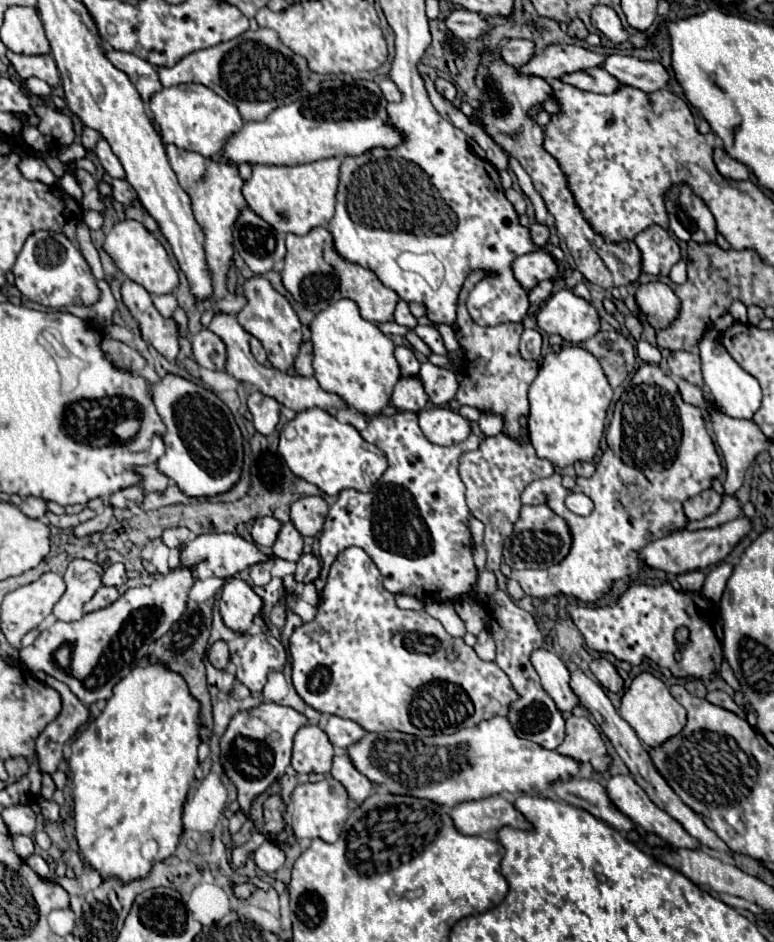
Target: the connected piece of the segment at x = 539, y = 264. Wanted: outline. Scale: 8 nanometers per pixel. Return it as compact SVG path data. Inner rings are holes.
M538 249L538 251L522 255L514 261L514 275L516 275L518 283L526 291L530 291L544 279L556 281L560 275L560 269L558 269L556 259L550 253Z

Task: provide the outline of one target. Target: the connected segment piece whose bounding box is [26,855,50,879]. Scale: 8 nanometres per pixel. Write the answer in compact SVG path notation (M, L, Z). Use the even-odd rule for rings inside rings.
M32 855L26 863L28 863L28 865L32 867L32 871L36 871L42 879L48 879L48 875L50 875L50 865L48 865L40 855Z

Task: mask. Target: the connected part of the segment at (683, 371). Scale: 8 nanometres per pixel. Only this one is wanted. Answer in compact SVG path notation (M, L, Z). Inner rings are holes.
M674 351L668 357L668 367L670 367L672 375L682 377L682 379L686 379L692 385L698 385L702 389L702 393L704 393L704 399L708 403L712 403L710 401L710 395L704 391L704 381L702 381L702 373L700 373L700 357L696 353L690 353L690 351Z

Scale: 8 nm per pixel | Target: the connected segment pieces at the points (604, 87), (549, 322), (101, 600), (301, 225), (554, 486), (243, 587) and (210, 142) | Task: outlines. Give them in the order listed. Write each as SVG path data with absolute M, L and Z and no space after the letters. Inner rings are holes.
M602 67L564 75L562 81L570 83L578 89L584 89L584 91L596 91L596 93L606 93L606 95L618 91L618 87L620 87L620 81L612 79L612 75L608 75L608 71L604 71Z
M560 289L538 309L538 327L548 335L558 333L562 339L578 345L598 333L600 319L590 301Z
M100 587L100 589L96 591L96 595L84 605L84 611L90 613L90 611L98 611L98 609L102 609L102 607L108 607L108 605L114 603L118 597L120 597L120 593L118 593L116 587Z
M330 157L306 165L254 165L252 177L242 187L248 207L268 221L276 231L306 235L314 227L328 227L338 191L342 159Z
M644 363L636 375L632 377L630 385L620 395L612 421L606 431L606 449L596 463L596 471L592 477L576 477L574 489L562 487L562 475L554 473L546 479L532 481L522 491L524 505L542 505L546 503L556 515L560 515L568 523L568 531L572 531L572 551L568 555L548 567L548 569L526 569L516 571L512 569L512 579L516 579L524 593L530 597L554 597L554 595L572 595L584 603L596 603L606 593L610 593L612 583L616 579L628 577L644 569L644 561L640 559L640 551L654 539L666 537L686 527L688 519L682 513L682 501L688 497L698 495L712 487L712 481L720 477L722 465L716 453L716 447L706 431L706 423L702 411L696 405L684 403L678 391L678 385L670 375L666 375L658 365ZM568 493L584 493L592 499L594 509L588 517L578 517L564 505Z
M230 579L224 583L222 599L220 599L220 615L224 625L232 631L246 635L252 627L254 617L260 613L264 601L254 589L242 579Z
M198 83L162 89L160 93L156 93L150 99L148 105L154 113L156 123L160 125L164 143L172 143L172 145L186 149L186 151L196 151L204 157L212 157L218 151L222 151L226 141L236 131L240 131L244 125L238 107L230 105L220 95L216 95L212 89L198 85Z

